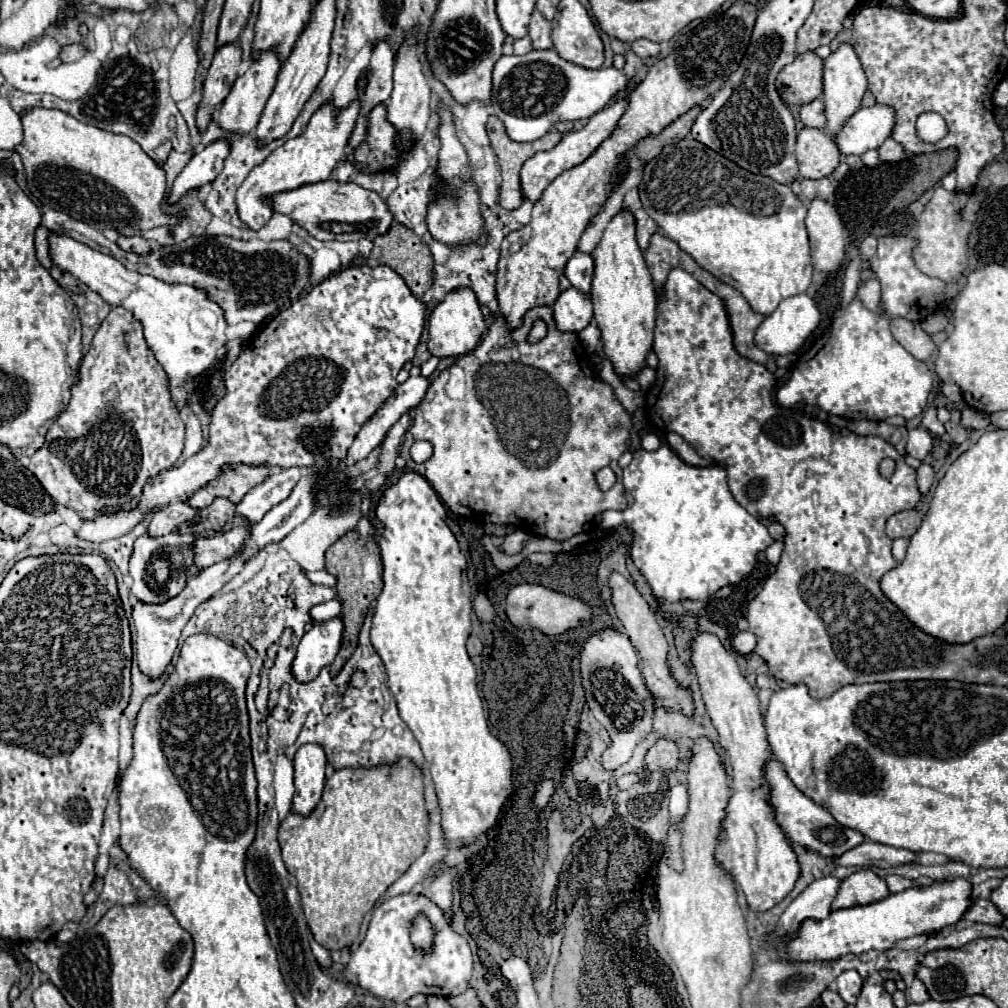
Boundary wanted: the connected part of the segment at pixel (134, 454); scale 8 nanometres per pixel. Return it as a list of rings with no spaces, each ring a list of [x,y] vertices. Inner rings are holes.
[[[113,306],[95,332],[91,348],[81,362],[67,410],[49,428],[45,444],[29,456],[27,468],[57,504],[73,508],[85,520],[93,520],[93,516],[99,516],[101,512],[133,508],[141,496],[145,480],[175,466],[185,446],[185,424],[171,398],[167,382],[163,366],[155,360],[145,342],[141,324],[133,320],[131,312]]]

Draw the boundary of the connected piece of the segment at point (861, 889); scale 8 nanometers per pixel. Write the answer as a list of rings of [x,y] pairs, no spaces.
[[[859,870],[843,880],[843,884],[835,896],[833,910],[879,902],[879,900],[887,898],[889,894],[891,892],[887,888],[887,882],[881,876],[877,876],[873,870]]]

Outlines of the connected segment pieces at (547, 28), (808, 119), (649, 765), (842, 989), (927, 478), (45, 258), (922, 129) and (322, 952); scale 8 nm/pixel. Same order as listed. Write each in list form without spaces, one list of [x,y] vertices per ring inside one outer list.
[[[533,10],[533,14],[531,14],[529,36],[533,40],[535,50],[547,50],[553,46],[551,44],[551,22],[537,10]]]
[[[817,98],[809,104],[803,104],[801,106],[801,122],[809,128],[823,128],[825,126],[825,106],[823,106],[823,100]]]
[[[669,738],[657,740],[643,758],[643,770],[663,770],[673,772],[679,766],[679,748],[677,742]]]
[[[845,970],[843,974],[839,974],[837,978],[837,986],[839,986],[839,996],[849,1004],[855,1006],[859,992],[863,988],[863,978],[857,974],[857,970]]]
[[[923,464],[923,466],[917,468],[917,486],[919,486],[919,492],[921,494],[927,494],[929,492],[933,480],[935,480],[935,472],[933,472],[931,466]]]
[[[39,226],[37,228],[37,234],[35,234],[35,248],[37,248],[37,260],[41,262],[43,268],[51,268],[53,266],[53,260],[49,256],[49,230]]]
[[[923,112],[915,124],[917,135],[924,142],[935,143],[947,134],[947,124],[937,112]]]
[[[309,936],[309,940],[311,940],[311,950],[313,950],[319,966],[325,968],[325,970],[331,968],[331,956],[329,956],[329,952],[327,952],[323,946],[319,946],[319,944],[313,940],[313,936]]]

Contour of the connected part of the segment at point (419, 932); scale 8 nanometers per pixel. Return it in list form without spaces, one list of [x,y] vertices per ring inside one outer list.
[[[419,916],[415,920],[415,926],[413,926],[413,932],[411,932],[411,940],[417,948],[423,948],[427,950],[429,944],[433,942],[433,926],[429,924],[429,920],[425,920],[425,916]]]

